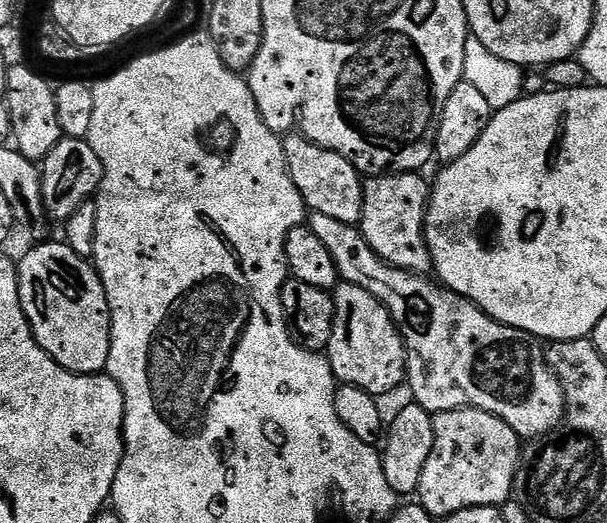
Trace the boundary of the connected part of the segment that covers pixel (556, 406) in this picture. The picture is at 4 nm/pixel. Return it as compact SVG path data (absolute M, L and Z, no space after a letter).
M312 214L310 225L314 236L318 236L330 256L334 256L334 264L341 279L370 291L388 309L394 324L400 329L404 337L404 349L408 351L406 386L412 389L416 397L413 398L415 405L433 416L447 410L473 406L475 410L485 410L510 424L510 428L514 428L514 432L524 440L547 436L564 421L564 389L556 373L548 367L545 347L531 334L496 322L473 302L453 294L431 277L386 265L372 251L370 244L366 244L356 226L347 226L342 220L334 220L334 216L321 214Z

